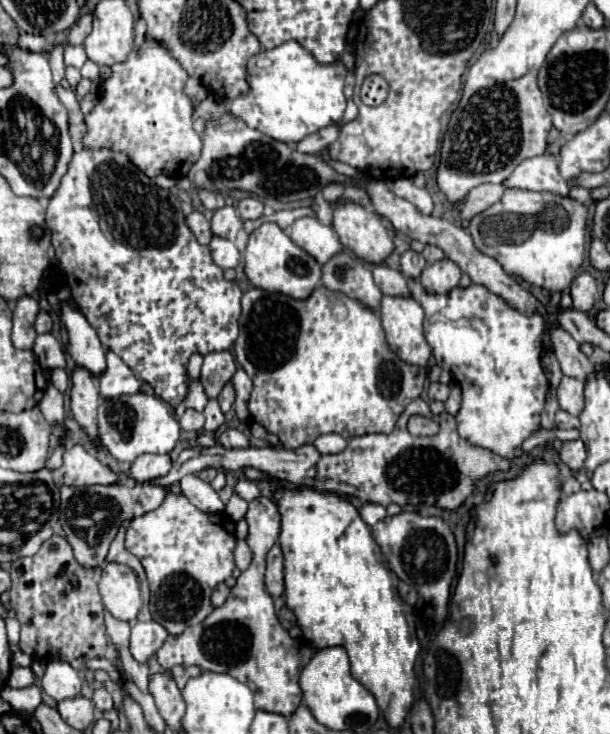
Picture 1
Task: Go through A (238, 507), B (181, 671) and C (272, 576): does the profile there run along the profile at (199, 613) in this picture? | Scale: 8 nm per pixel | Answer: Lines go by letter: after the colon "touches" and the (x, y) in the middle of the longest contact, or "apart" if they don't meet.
A: touches (229, 516)
B: apart
C: apart

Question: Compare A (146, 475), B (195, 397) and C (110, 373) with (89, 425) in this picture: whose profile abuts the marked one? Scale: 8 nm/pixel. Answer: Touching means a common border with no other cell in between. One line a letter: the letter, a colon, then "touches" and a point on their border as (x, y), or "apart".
A: apart
B: apart
C: touches (98, 388)

